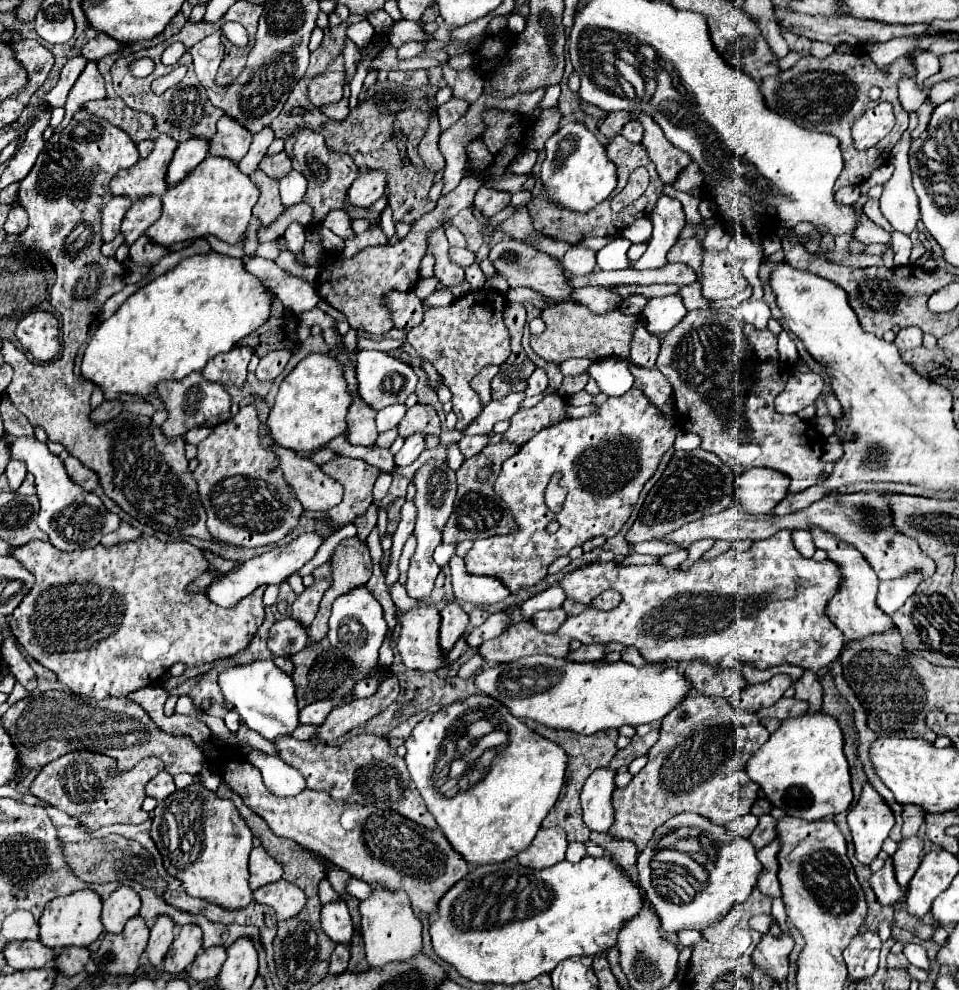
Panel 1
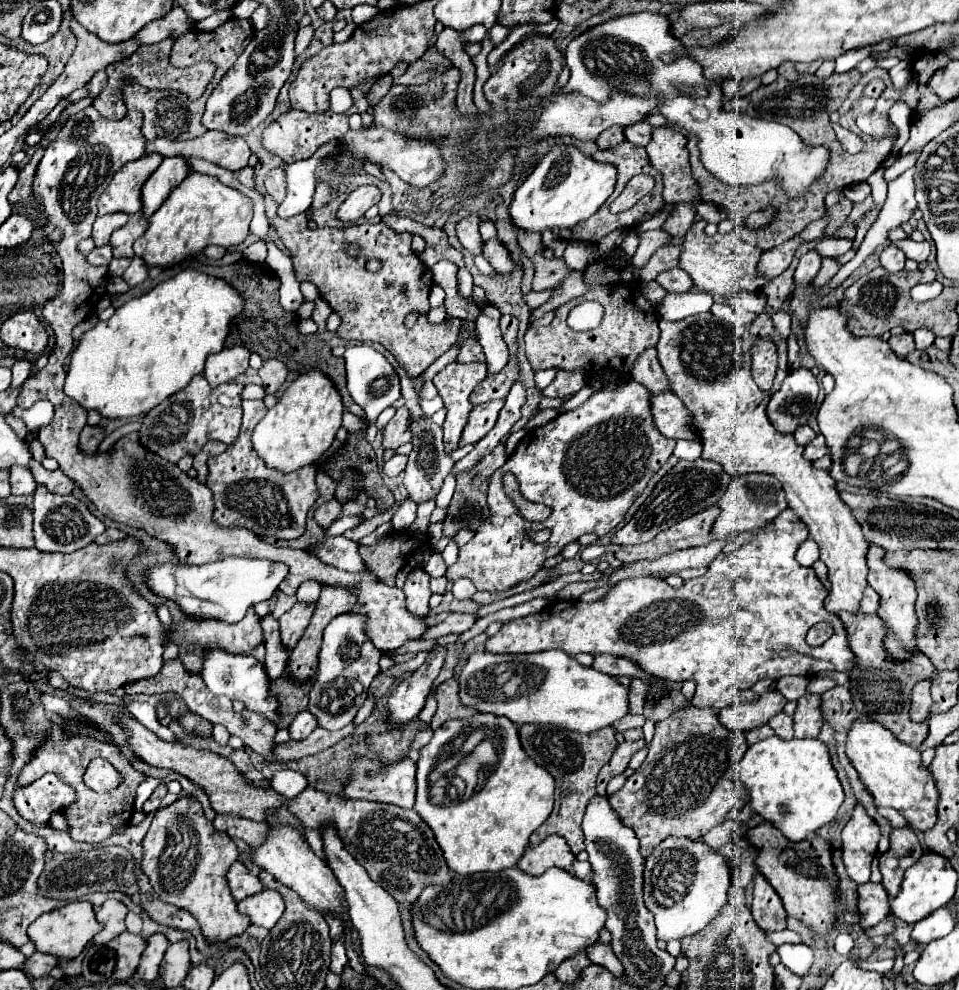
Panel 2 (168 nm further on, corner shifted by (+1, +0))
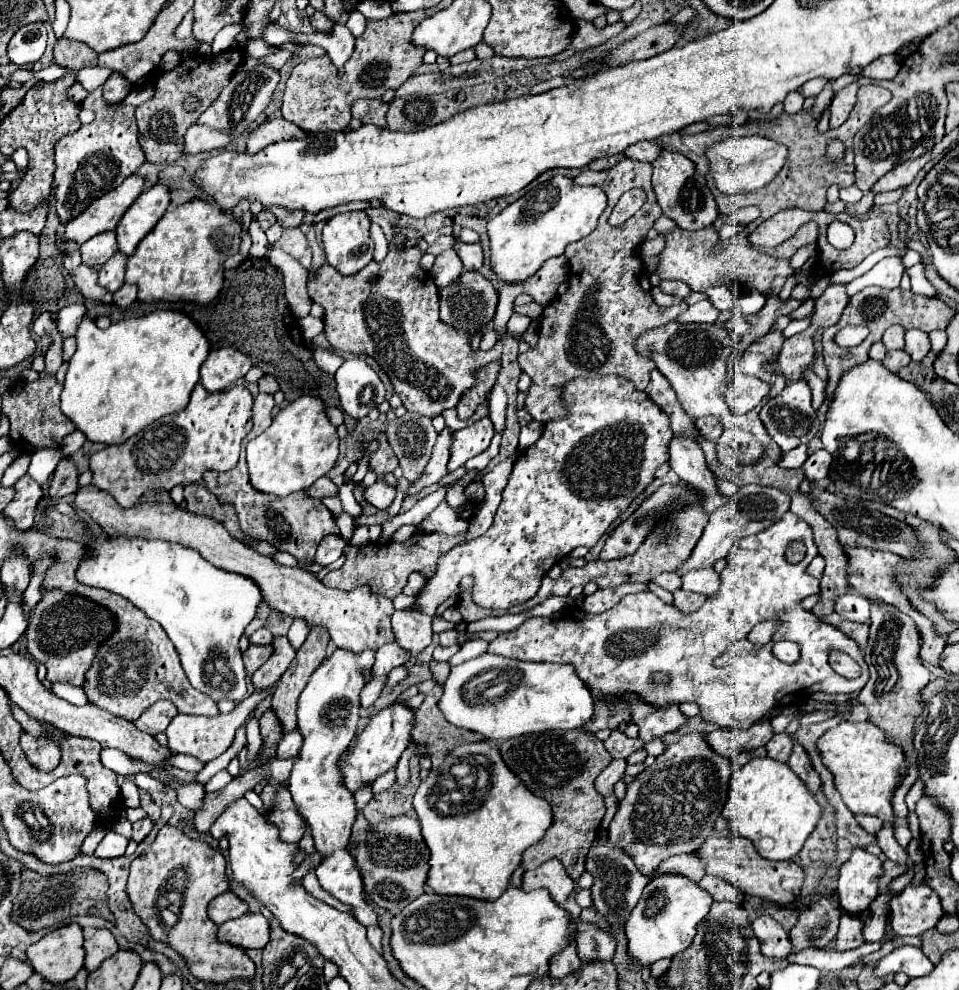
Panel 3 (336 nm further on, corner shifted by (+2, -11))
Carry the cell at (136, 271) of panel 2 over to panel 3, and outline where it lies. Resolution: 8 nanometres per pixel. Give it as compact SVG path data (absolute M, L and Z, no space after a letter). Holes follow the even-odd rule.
M123 285L119 291L113 293L113 301L111 303L125 309L135 301L135 295L137 295L137 289L133 285Z

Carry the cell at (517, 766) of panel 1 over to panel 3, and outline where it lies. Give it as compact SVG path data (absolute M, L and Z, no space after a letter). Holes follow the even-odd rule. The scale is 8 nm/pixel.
M489 741L455 747L453 753L445 759L443 771L471 755L485 755L491 763L491 789L481 797L479 805L471 805L471 799L467 799L467 811L465 803L455 805L441 795L431 795L441 775L439 767L437 771L429 773L425 781L421 781L413 797L413 809L417 811L421 833L431 853L427 887L439 895L495 901L509 887L509 877L521 863L523 851L537 843L549 829L551 805L521 785L521 781L503 763L497 747L491 747Z

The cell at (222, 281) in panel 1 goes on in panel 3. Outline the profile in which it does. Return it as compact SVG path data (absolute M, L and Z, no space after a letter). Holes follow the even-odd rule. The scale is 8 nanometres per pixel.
M157 309L145 317L139 317L139 319L125 319L125 321L119 321L119 323L113 323L109 329L99 329L95 325L95 321L91 321L89 317L83 319L83 323L79 325L79 333L77 333L77 351L75 355L71 357L69 361L69 369L67 369L67 377L65 377L65 389L61 393L61 413L93 443L103 443L103 445L121 445L125 443L129 437L133 437L135 433L139 433L143 427L147 427L149 423L169 415L169 413L177 413L181 409L187 407L189 403L189 395L193 391L193 387L199 383L199 367L201 363L207 359L209 355L209 343L203 335L203 331L193 323L189 321L189 317L185 313L179 313L179 311L163 311L163 309Z

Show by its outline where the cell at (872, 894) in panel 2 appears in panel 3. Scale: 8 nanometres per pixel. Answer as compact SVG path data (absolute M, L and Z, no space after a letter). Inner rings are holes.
M843 911L839 933L837 933L833 949L835 951L849 951L849 949L855 949L855 947L863 945L865 939L863 939L861 929L863 929L861 917L853 917L853 915L849 915L849 913Z

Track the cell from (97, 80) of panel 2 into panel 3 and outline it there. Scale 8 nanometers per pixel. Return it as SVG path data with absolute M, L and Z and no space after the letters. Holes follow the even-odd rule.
M113 73L105 85L103 85L103 97L107 103L117 103L117 101L123 101L129 93L131 93L133 85L121 77L121 73Z

